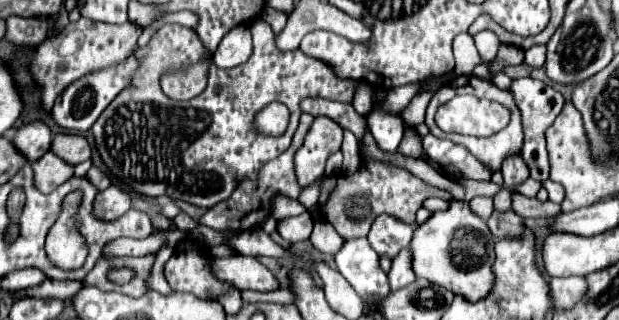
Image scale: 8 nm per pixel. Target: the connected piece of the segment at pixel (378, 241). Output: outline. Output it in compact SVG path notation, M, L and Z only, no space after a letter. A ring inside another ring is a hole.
M381 214L373 222L367 238L371 248L375 248L377 254L387 254L393 258L395 254L399 254L401 248L409 246L413 232L415 232L415 224L407 224L407 222L401 222L399 218Z

